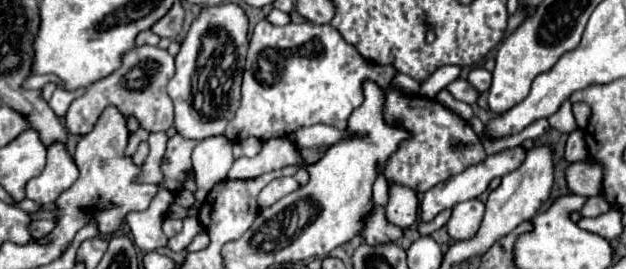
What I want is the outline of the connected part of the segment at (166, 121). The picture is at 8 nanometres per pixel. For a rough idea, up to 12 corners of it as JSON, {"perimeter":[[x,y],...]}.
{"perimeter":[[135,47],[65,113],[71,135],[91,133],[109,105],[149,133],[173,125],[167,51]]}

